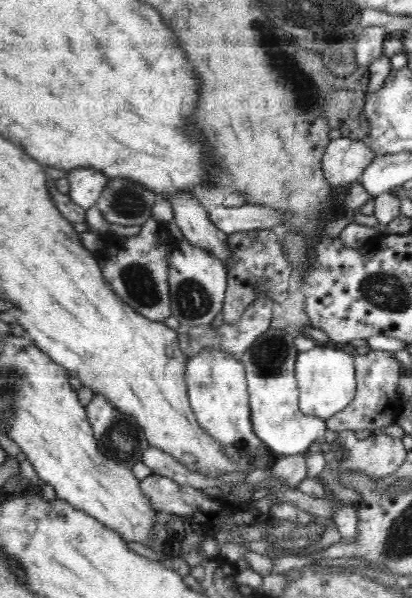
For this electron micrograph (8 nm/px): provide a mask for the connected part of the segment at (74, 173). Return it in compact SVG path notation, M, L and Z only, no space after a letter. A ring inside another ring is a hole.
M82 168L69 171L67 178L70 184L70 200L85 210L95 205L109 180L96 169Z

